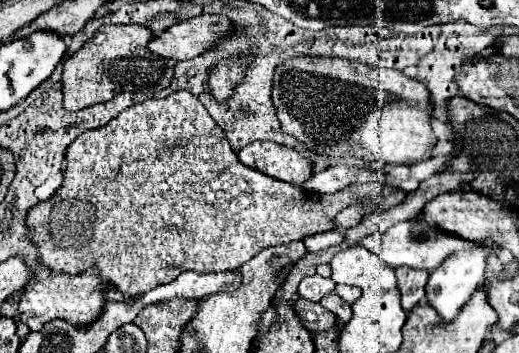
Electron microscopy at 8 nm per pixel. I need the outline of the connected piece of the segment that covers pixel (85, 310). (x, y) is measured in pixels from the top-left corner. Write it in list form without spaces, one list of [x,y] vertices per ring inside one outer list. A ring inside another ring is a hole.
[[[96,271],[92,273],[82,273],[78,277],[70,277],[70,275],[56,275],[56,273],[50,273],[44,281],[40,283],[34,283],[30,285],[22,295],[20,295],[20,301],[18,301],[18,311],[20,311],[20,319],[22,323],[28,325],[30,331],[38,331],[46,321],[52,321],[52,319],[66,319],[66,321],[76,321],[74,325],[86,325],[88,321],[92,321],[104,301],[124,301],[124,295],[108,285],[104,285],[100,281],[100,277],[96,275]]]

